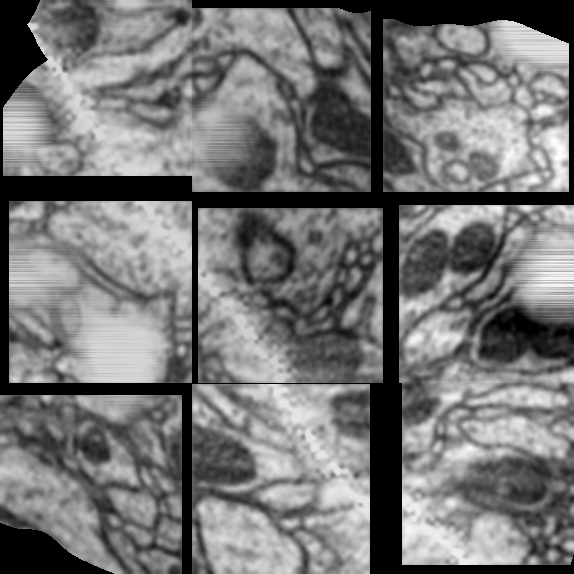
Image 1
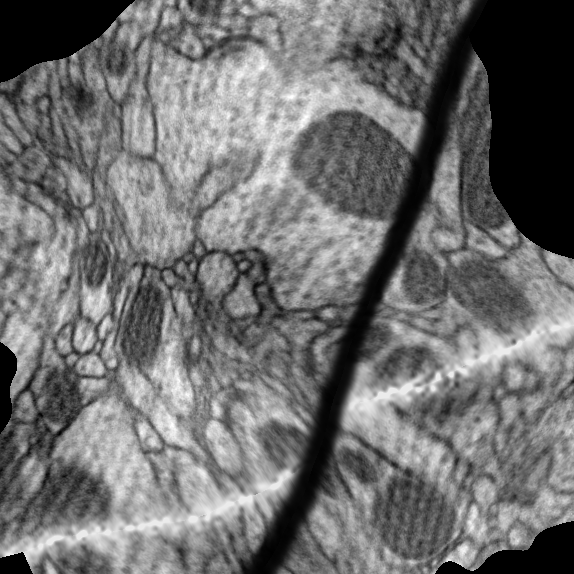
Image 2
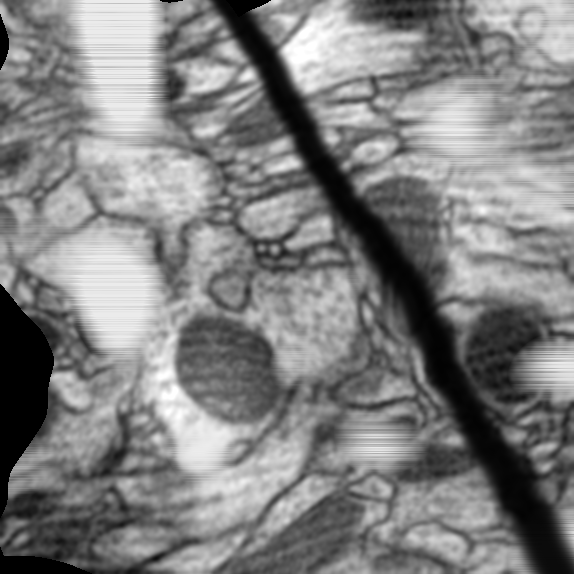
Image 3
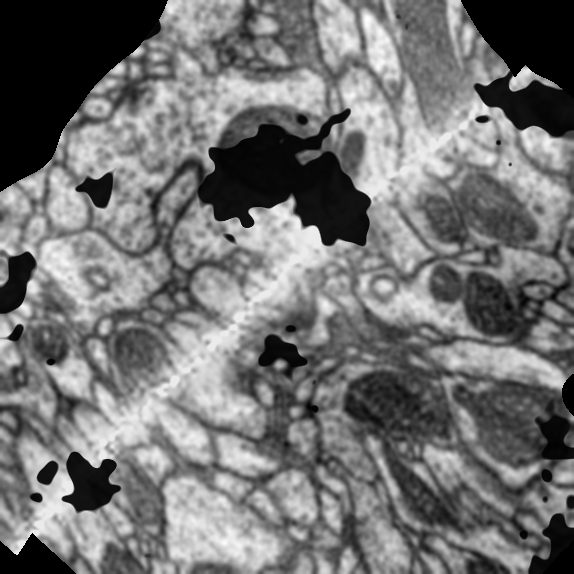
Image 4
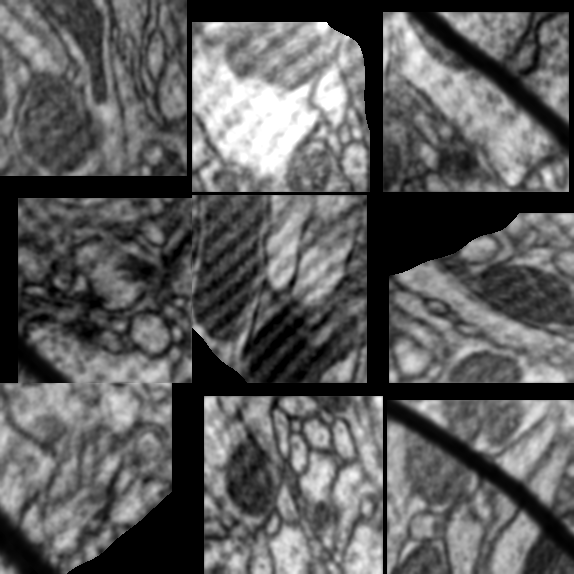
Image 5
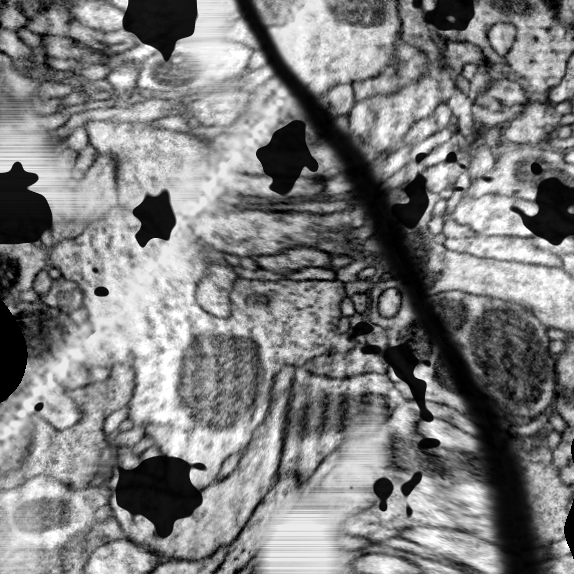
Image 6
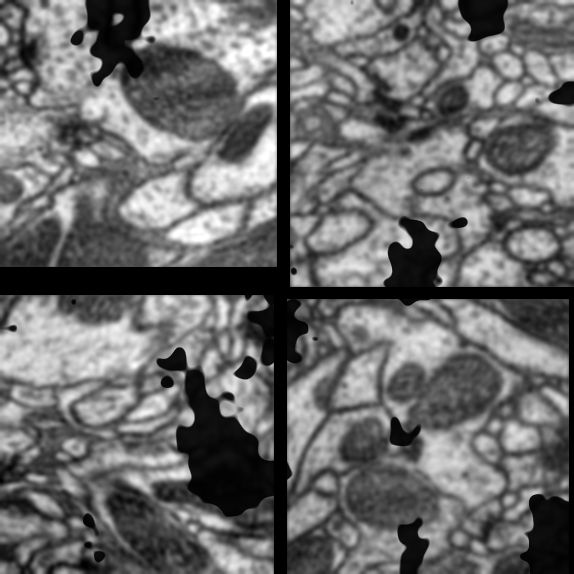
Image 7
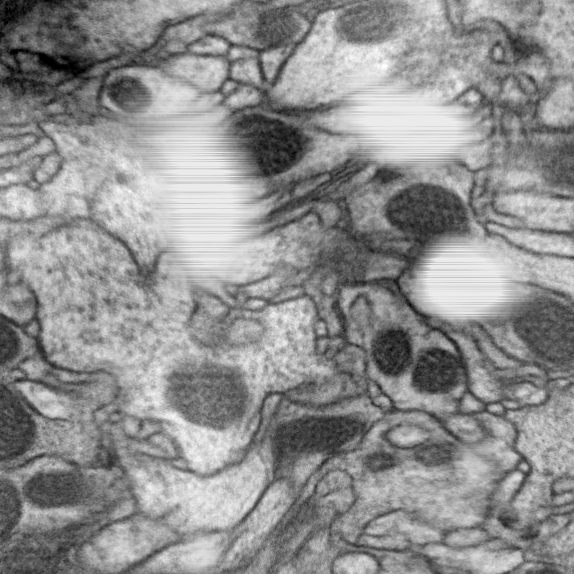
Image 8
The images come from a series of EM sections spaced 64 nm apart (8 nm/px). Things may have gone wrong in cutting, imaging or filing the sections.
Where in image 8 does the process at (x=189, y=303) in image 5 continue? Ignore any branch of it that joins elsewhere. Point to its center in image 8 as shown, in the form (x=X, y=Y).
(x=261, y=208)

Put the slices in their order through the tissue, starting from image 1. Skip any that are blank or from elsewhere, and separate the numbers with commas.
1, 8, 6, 3, 2, 4, 7, 5

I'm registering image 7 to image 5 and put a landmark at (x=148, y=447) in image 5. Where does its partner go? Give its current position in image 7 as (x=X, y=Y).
(x=306, y=125)

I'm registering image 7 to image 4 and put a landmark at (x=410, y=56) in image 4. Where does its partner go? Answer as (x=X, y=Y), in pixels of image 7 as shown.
(x=227, y=249)

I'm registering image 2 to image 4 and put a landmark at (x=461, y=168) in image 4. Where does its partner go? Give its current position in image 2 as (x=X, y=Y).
(x=466, y=248)

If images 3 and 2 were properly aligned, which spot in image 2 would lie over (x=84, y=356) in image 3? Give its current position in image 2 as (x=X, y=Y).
(x=250, y=28)

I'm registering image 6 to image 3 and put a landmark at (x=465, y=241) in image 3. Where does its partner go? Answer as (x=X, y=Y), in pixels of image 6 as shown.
(x=464, y=252)

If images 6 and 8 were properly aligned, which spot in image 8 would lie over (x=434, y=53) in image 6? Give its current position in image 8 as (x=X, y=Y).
(x=458, y=45)

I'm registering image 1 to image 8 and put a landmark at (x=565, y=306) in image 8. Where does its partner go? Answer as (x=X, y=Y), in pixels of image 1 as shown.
(x=567, y=356)

